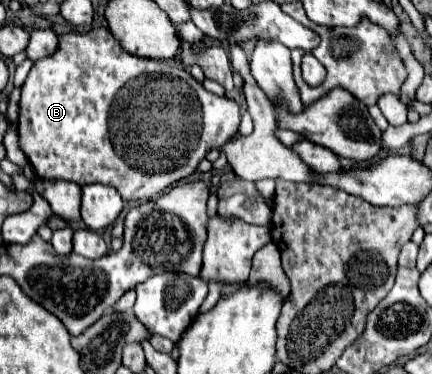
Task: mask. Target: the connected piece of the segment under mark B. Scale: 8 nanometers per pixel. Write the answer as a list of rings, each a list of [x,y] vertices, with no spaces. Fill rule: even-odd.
[[[106,27],[88,33],[64,33],[58,49],[36,61],[22,85],[20,149],[38,179],[66,179],[78,185],[112,185],[124,201],[156,197],[162,189],[192,175],[210,149],[222,149],[240,131],[240,105],[202,87],[172,61],[152,61],[128,55]]]

